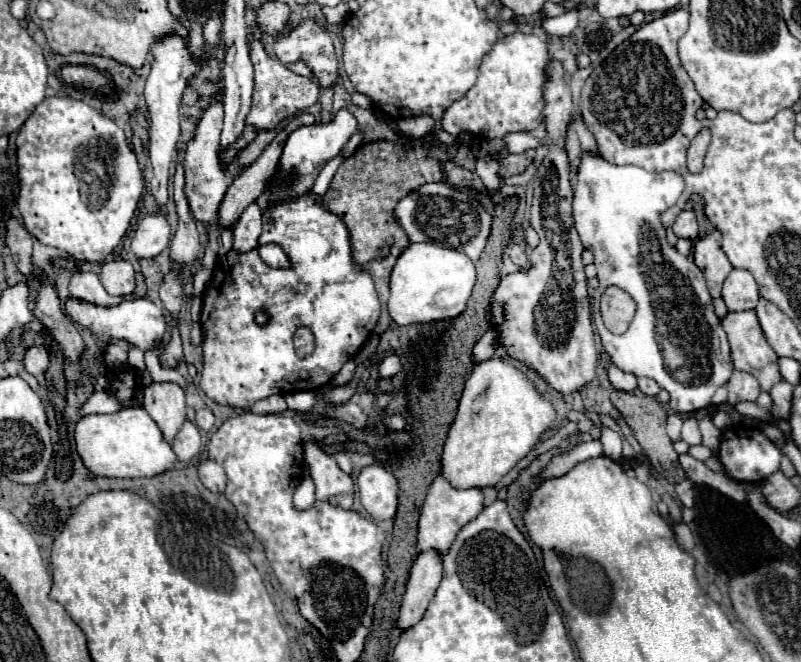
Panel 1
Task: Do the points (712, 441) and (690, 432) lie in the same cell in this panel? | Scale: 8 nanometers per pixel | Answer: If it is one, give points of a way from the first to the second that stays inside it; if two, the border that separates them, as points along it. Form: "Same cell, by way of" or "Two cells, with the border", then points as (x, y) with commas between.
Two cells, with the border (702, 444), (702, 438), (699, 428), (700, 419), (712, 415)

